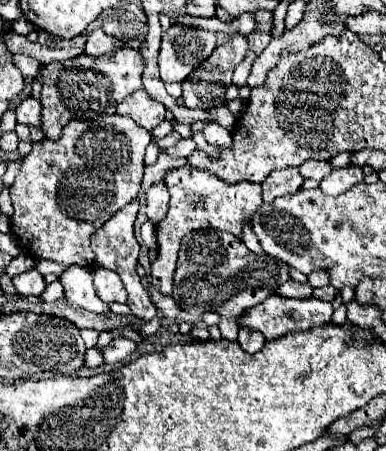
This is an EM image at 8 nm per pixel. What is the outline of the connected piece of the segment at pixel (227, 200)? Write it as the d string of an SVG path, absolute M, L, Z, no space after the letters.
M193 165L171 169L163 177L165 185L169 187L171 201L169 201L169 213L167 217L157 225L157 241L159 241L159 255L151 265L151 283L161 295L171 295L173 291L173 275L175 275L175 263L177 263L177 251L183 235L191 231L191 225L201 227L213 227L219 231L229 231L233 235L241 237L241 225L243 221L251 221L253 211L261 207L261 185L253 183L225 183L217 179L207 169L197 169Z

